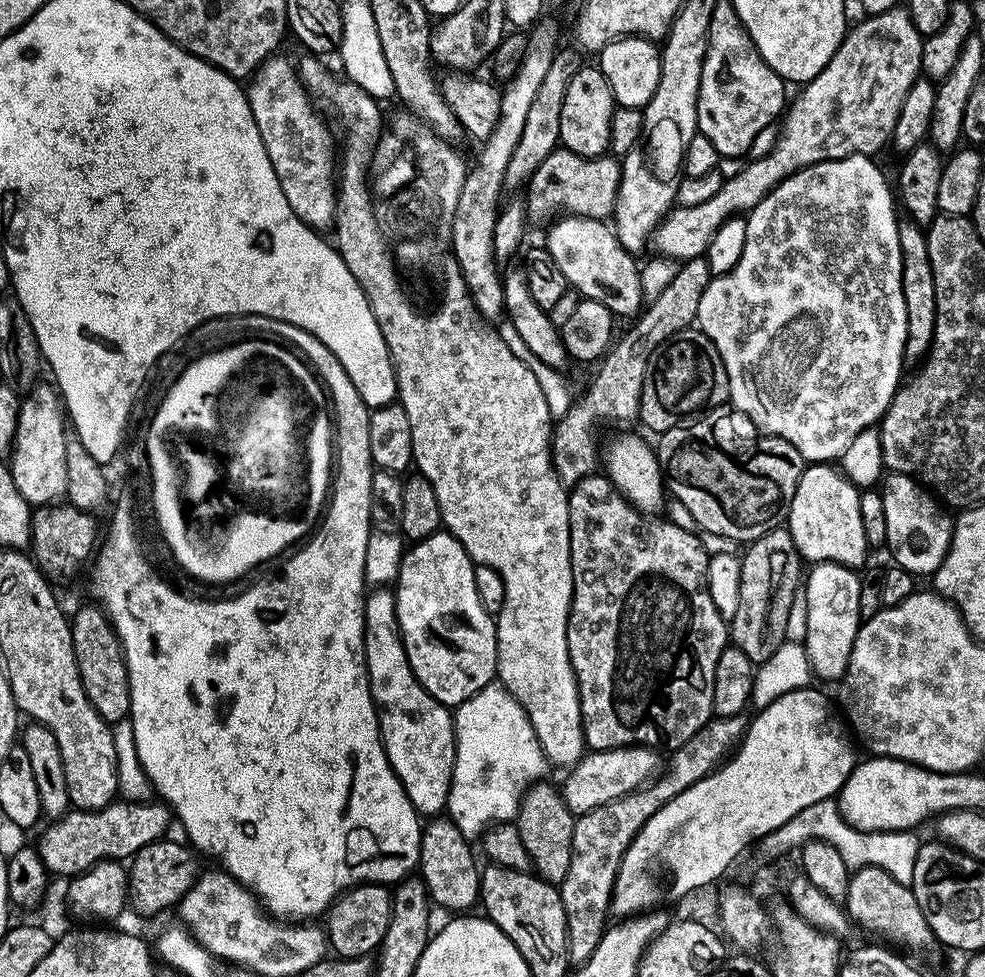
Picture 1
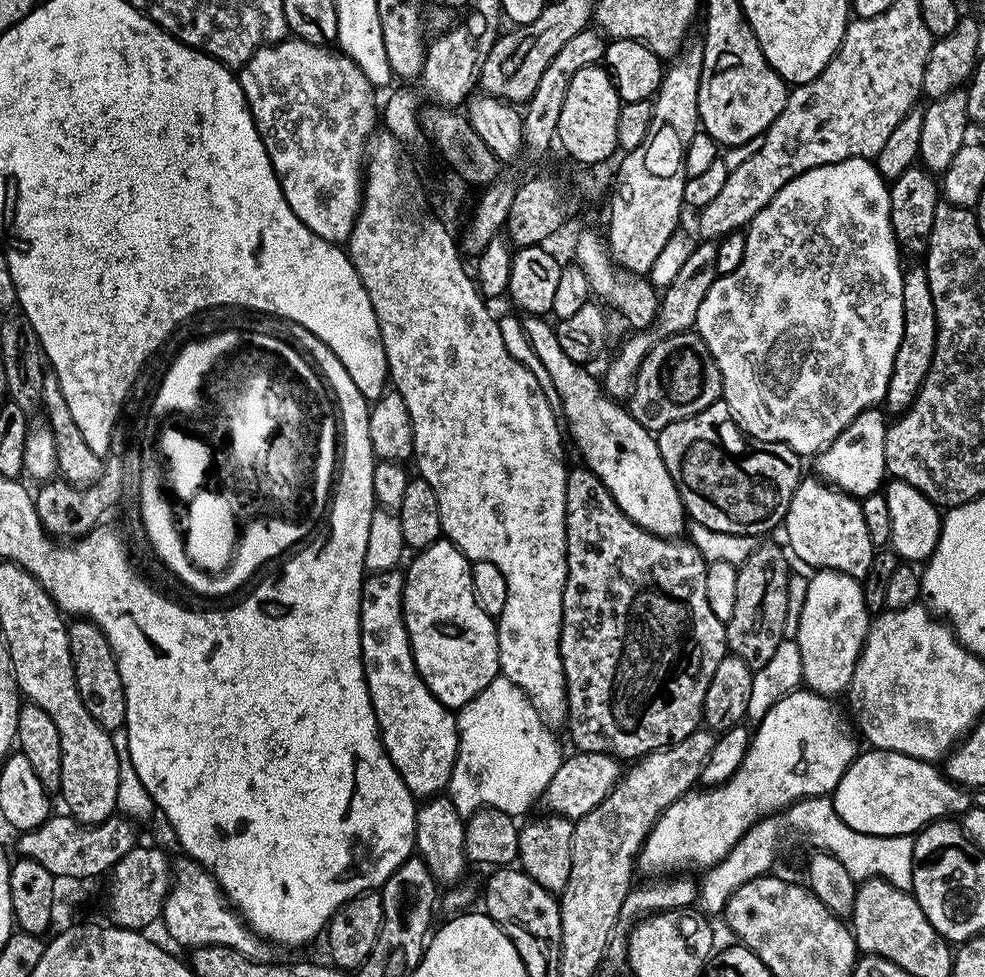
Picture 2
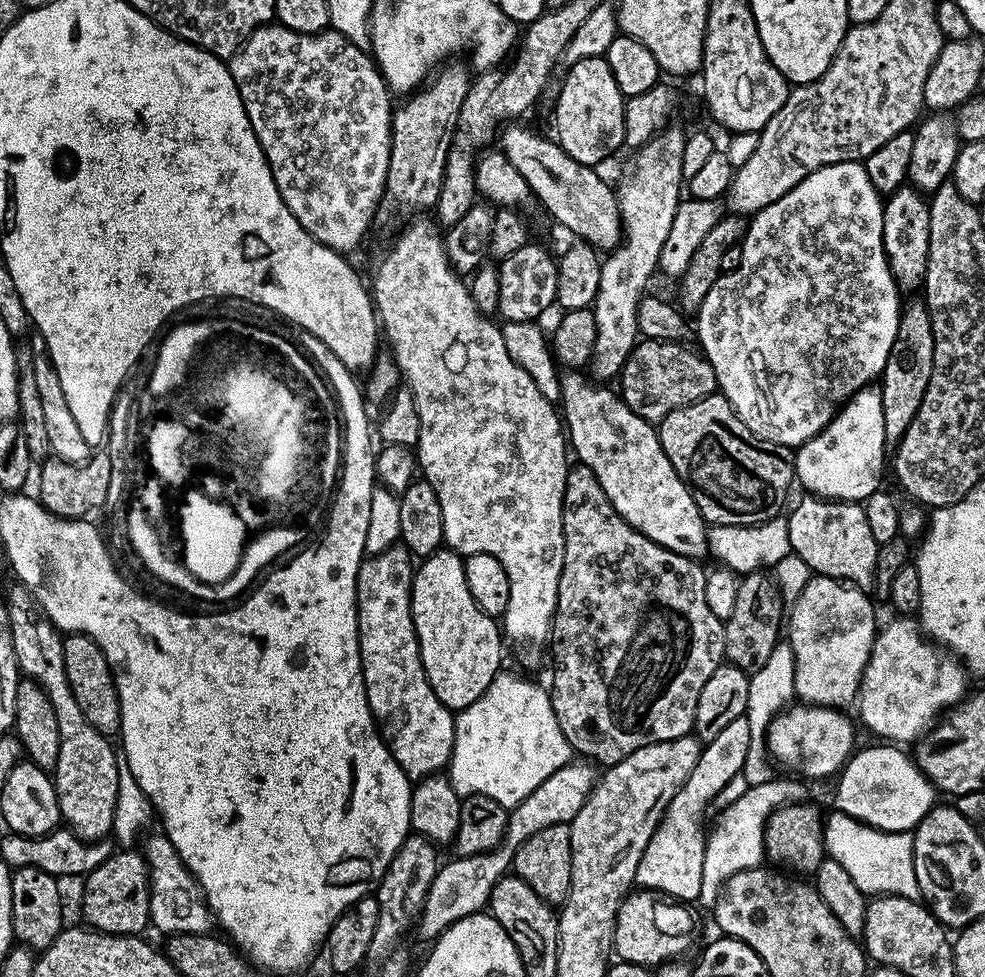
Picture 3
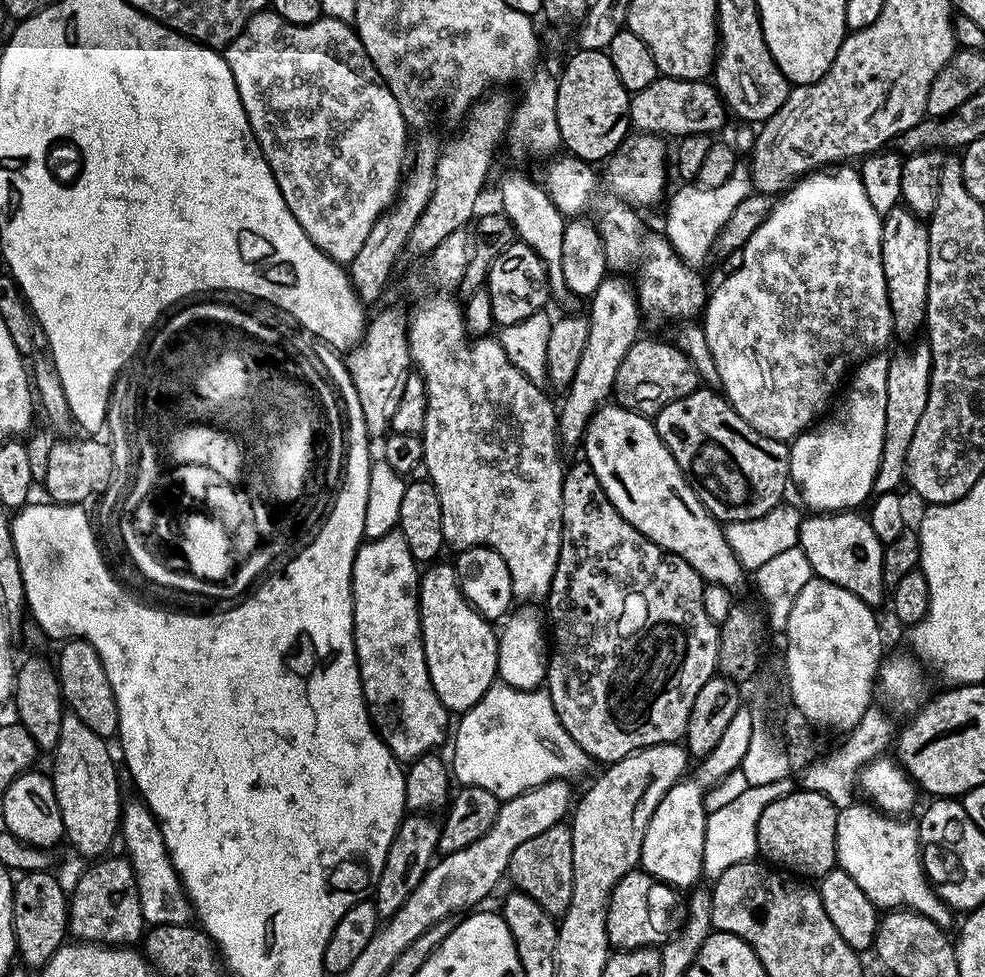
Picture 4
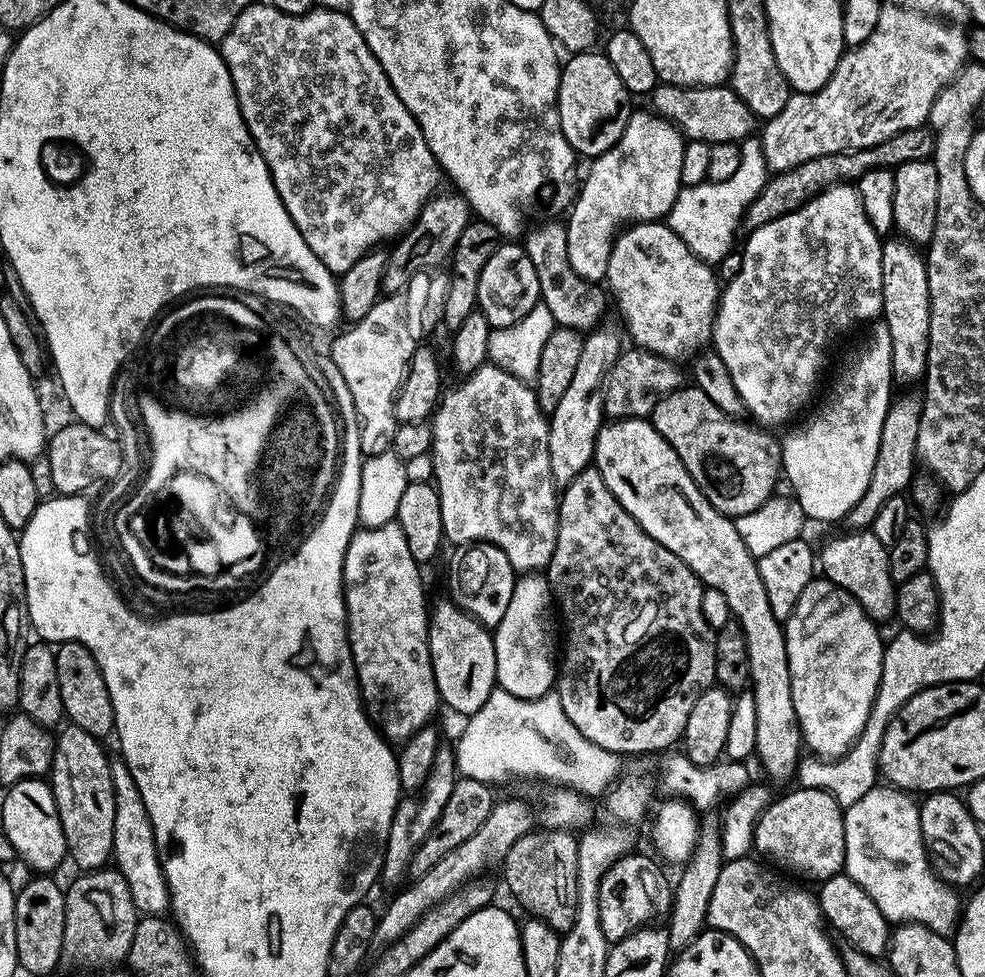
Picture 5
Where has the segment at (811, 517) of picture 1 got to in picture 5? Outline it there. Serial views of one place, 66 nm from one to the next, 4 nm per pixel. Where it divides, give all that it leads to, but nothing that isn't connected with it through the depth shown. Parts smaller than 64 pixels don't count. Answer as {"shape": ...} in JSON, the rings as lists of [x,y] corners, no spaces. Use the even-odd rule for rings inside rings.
{"shape":[[[852,530],[849,536],[832,540],[824,549],[819,549],[818,564],[823,579],[846,590],[862,606],[862,610],[874,622],[892,620],[896,614],[896,590],[898,585],[892,580],[888,565],[888,548],[871,530]]]}

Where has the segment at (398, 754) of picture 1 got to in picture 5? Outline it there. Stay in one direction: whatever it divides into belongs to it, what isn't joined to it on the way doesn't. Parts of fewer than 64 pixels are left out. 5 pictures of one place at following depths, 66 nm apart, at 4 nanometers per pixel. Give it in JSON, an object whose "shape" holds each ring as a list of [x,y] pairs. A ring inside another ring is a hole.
{"shape":[[[395,520],[386,522],[386,526],[374,526],[366,528],[357,527],[356,533],[350,538],[350,546],[346,546],[346,558],[344,559],[344,608],[348,612],[348,641],[356,667],[356,677],[360,683],[360,698],[364,701],[364,710],[368,713],[377,732],[389,742],[403,742],[413,736],[419,728],[427,728],[433,723],[432,715],[436,707],[441,707],[440,692],[434,682],[434,670],[432,659],[428,649],[428,618],[430,615],[429,601],[424,601],[424,580],[420,577],[421,565],[417,564],[414,554],[410,554],[410,546],[406,546],[406,534],[402,526]]]}

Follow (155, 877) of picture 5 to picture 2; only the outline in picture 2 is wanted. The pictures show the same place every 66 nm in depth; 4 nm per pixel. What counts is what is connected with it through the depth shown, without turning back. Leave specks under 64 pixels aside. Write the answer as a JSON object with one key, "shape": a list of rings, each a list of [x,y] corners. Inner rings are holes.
{"shape":[[[180,854],[170,864],[172,881],[168,885],[162,913],[162,925],[168,931],[169,938],[185,944],[188,950],[213,944],[238,950],[253,958],[267,957],[264,955],[269,945],[244,923],[244,917],[229,904],[211,871],[203,863],[195,864],[192,860],[195,859],[191,855]]]}

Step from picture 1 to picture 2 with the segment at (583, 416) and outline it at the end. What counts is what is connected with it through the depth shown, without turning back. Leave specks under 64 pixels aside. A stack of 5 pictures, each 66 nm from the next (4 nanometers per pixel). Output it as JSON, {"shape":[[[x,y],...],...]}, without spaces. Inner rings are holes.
{"shape":[[[700,240],[692,249],[692,253],[682,262],[678,274],[674,277],[674,282],[670,282],[667,288],[663,289],[660,296],[660,309],[656,311],[656,322],[649,328],[641,328],[633,331],[632,336],[628,336],[620,344],[620,349],[616,352],[616,357],[608,364],[608,369],[602,375],[602,387],[613,400],[617,402],[627,401],[634,390],[634,382],[646,354],[660,340],[667,336],[676,336],[679,332],[691,332],[696,327],[698,318],[698,309],[702,307],[702,302],[706,294],[710,294],[710,286],[716,280],[718,275],[716,267],[718,266],[717,241]]]}

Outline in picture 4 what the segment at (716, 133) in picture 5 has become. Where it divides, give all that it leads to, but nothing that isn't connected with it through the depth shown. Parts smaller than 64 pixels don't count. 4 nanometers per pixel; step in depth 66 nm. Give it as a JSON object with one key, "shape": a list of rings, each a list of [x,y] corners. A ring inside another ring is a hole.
{"shape":[[[657,75],[656,80],[646,86],[646,90],[631,93],[628,118],[631,127],[640,134],[659,134],[664,138],[683,138],[694,134],[711,137],[712,132],[718,131],[730,120],[730,113],[715,83],[707,79],[679,80]]]}

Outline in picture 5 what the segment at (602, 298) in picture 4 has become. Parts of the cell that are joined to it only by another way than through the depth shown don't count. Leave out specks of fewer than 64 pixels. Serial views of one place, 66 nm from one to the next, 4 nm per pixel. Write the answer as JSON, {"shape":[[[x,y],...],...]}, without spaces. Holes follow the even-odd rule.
{"shape":[[[601,322],[585,335],[582,342],[582,355],[576,364],[570,387],[564,391],[563,397],[554,406],[548,416],[548,449],[550,450],[550,470],[552,479],[557,485],[566,486],[575,476],[582,474],[593,463],[596,454],[596,439],[602,425],[604,415],[604,379],[610,374],[614,362],[620,357],[621,329],[609,322]]]}

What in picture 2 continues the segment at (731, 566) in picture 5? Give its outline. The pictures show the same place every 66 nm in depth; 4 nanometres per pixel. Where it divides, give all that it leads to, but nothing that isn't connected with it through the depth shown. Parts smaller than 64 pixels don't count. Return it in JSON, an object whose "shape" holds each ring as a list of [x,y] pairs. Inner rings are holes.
{"shape":[[[543,316],[523,317],[524,333],[538,354],[538,362],[546,366],[546,374],[550,374],[552,385],[556,391],[556,400],[564,407],[564,416],[568,419],[566,432],[572,435],[581,454],[583,463],[610,490],[614,502],[638,526],[647,532],[665,538],[676,538],[685,531],[686,513],[674,478],[670,478],[670,470],[666,470],[666,462],[662,462],[662,454],[656,445],[656,436],[646,431],[632,417],[623,403],[617,402],[604,391],[601,381],[588,373],[583,364],[570,362],[566,354],[562,354],[562,346],[558,343],[555,327]]]}

